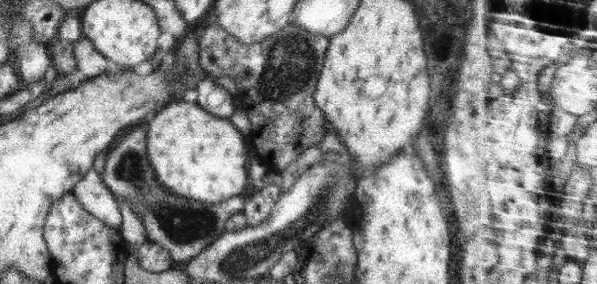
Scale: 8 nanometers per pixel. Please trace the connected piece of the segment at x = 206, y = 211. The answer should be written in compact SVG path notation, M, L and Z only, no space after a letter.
M140 128L127 132L107 154L102 182L118 202L128 203L128 207L138 215L142 225L145 225L148 241L166 249L173 262L190 261L220 237L230 217L243 212L248 196L239 194L223 203L211 205L174 196L156 180L148 161L146 132Z

